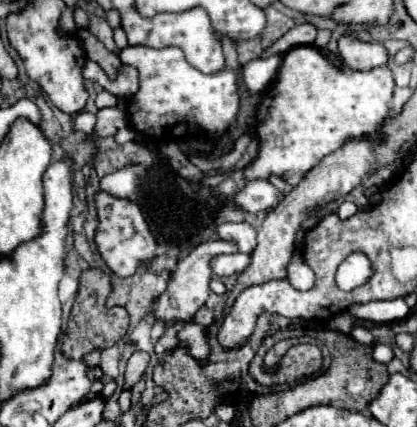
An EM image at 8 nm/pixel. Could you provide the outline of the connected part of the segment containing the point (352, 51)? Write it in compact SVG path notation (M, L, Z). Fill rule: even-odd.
M340 37L338 51L344 63L356 71L370 71L374 67L386 65L390 55L386 47L378 41L362 41L356 37Z

